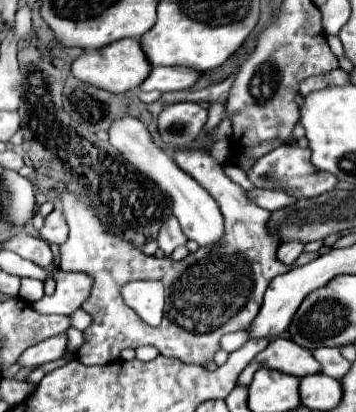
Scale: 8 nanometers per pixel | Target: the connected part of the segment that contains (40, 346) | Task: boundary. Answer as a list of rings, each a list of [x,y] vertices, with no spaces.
[[[61,333],[57,337],[51,337],[49,341],[41,341],[33,347],[25,349],[25,353],[19,357],[17,363],[21,365],[21,369],[35,369],[45,363],[61,359],[65,349],[67,349],[67,335]]]

